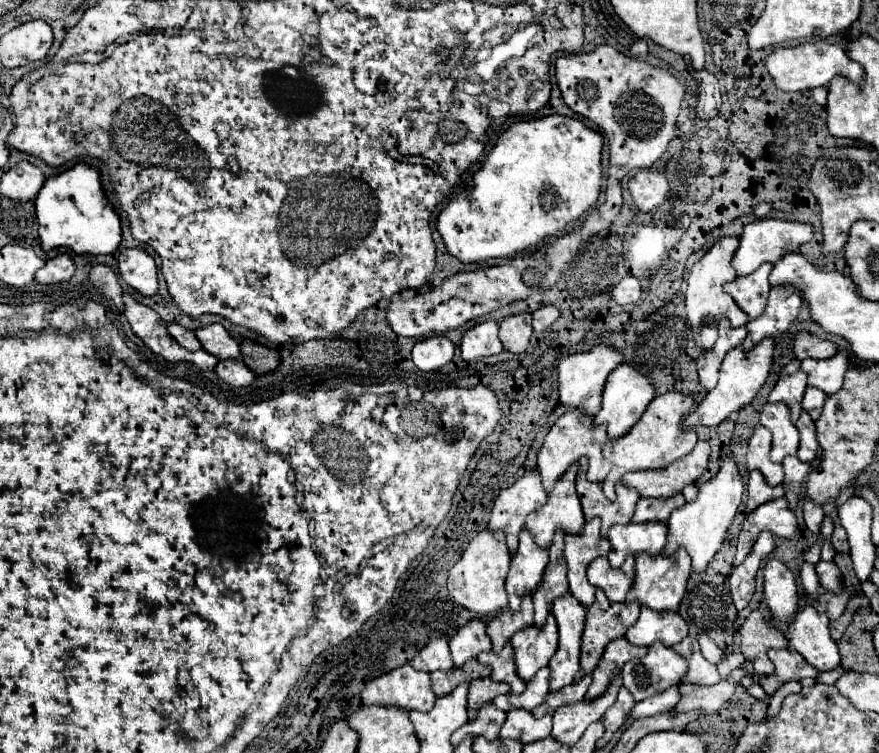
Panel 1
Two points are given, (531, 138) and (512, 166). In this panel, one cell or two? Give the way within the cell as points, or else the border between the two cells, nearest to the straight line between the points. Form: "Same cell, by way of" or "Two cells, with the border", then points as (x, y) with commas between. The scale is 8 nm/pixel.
Same cell, by way of (531, 157)

